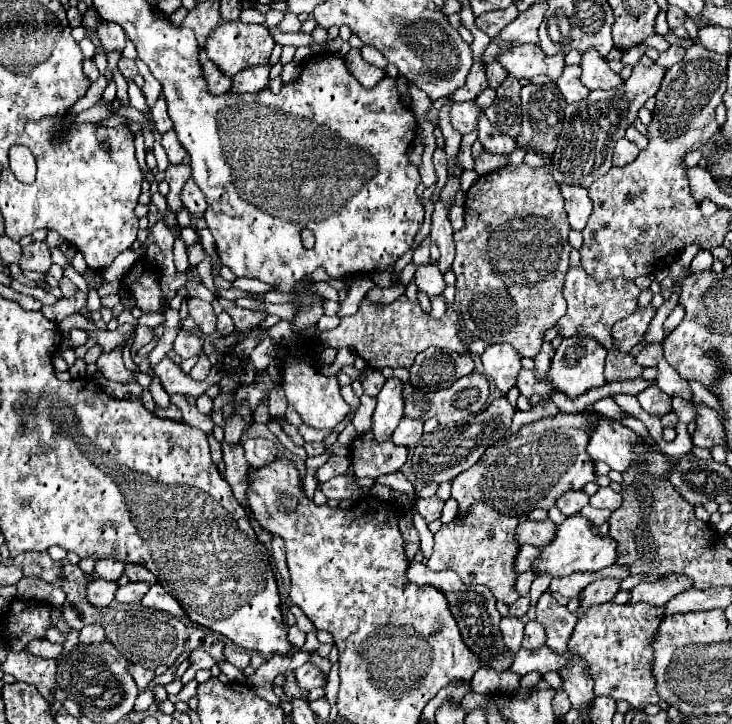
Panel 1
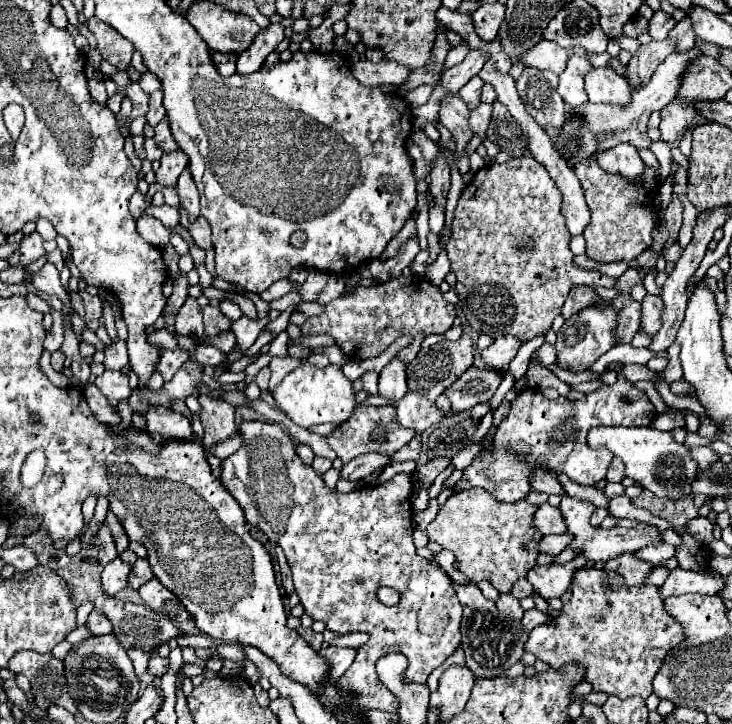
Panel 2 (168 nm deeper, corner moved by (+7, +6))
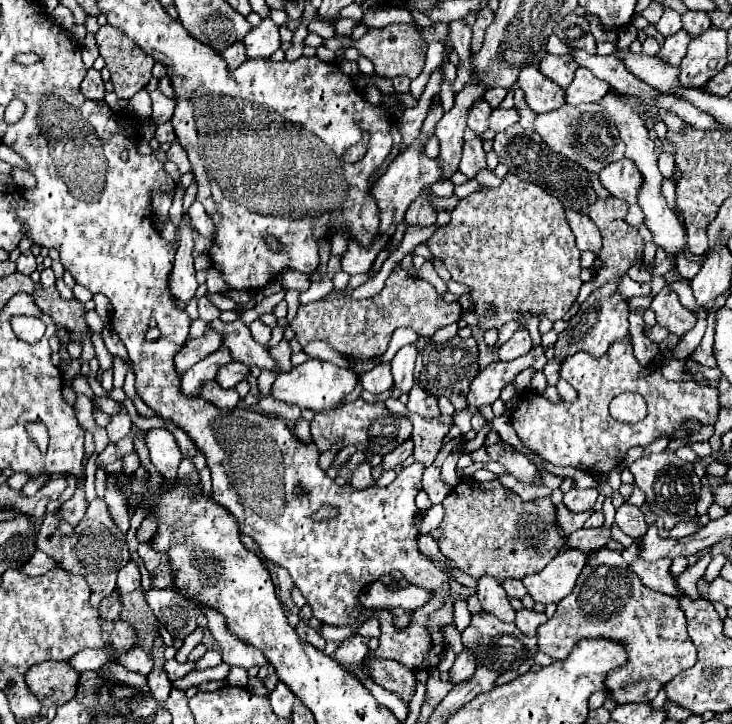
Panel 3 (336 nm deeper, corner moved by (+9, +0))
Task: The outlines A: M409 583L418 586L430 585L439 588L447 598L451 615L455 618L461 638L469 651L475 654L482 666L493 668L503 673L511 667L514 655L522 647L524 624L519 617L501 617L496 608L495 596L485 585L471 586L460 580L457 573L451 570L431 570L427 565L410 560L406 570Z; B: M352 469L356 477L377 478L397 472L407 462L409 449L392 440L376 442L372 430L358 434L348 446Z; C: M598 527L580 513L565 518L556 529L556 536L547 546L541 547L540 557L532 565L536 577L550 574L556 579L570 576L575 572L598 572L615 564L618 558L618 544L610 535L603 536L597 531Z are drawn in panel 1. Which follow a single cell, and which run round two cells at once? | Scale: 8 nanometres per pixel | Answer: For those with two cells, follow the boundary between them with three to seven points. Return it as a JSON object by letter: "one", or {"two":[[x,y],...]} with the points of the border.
{"A":{"two":[[501,617],[499,627],[502,640],[513,655]]},"B":"one","C":"one"}

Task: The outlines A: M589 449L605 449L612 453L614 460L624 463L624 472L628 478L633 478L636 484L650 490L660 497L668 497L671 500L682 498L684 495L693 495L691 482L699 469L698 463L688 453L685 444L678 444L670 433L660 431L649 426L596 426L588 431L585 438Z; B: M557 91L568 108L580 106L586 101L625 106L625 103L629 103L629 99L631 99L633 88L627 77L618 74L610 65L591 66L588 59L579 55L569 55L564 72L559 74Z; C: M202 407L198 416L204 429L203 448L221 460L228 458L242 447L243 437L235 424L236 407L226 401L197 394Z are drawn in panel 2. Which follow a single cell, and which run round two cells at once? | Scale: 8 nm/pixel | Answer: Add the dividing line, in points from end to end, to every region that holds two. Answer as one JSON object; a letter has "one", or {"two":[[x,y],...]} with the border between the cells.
{"A":"one","B":{"two":[[591,66],[583,77],[584,91],[588,100]]},"C":{"two":[[239,433],[216,443],[206,450]]}}

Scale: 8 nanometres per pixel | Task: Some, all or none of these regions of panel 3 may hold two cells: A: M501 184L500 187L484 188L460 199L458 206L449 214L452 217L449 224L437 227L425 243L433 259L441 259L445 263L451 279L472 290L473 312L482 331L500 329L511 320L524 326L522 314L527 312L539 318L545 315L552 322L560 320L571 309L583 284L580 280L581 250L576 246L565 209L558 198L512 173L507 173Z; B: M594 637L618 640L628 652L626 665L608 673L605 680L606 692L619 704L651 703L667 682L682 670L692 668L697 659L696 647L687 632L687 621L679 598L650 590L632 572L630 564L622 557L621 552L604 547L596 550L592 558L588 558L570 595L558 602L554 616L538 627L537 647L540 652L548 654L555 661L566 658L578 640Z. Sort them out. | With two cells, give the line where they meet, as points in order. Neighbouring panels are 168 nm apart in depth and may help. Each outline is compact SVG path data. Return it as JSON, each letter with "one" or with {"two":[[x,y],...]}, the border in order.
{"A":"one","B":"one"}

